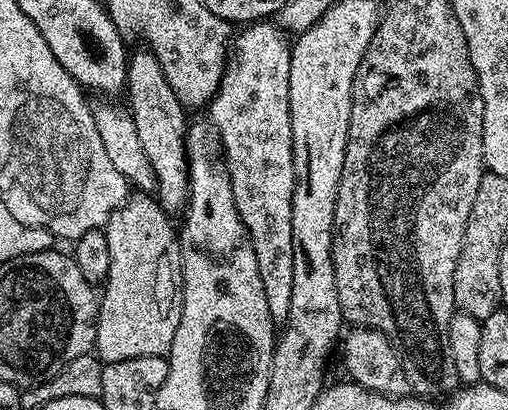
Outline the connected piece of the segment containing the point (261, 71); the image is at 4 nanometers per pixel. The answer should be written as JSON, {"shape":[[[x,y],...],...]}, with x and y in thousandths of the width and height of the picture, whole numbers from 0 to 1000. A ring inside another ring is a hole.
{"shape":[[[539,54],[486,59],[470,78],[457,98],[459,154],[437,183],[437,207],[409,256],[409,293],[429,327],[465,512],[492,566],[496,610],[504,610],[528,756],[539,783],[559,785],[575,746],[575,473],[583,454],[575,278],[567,268],[575,107]]]}

